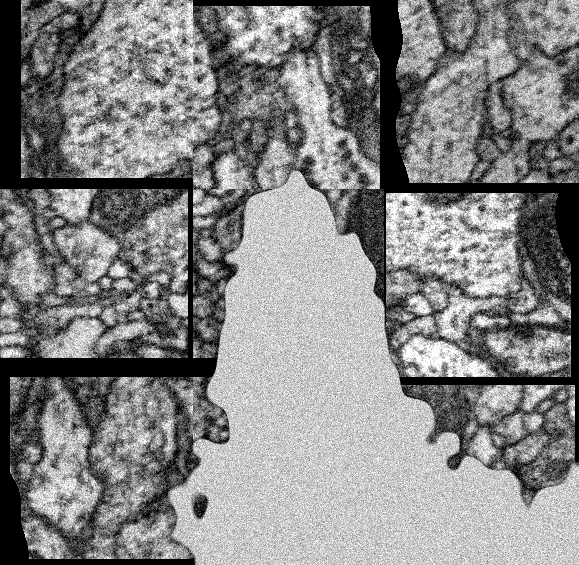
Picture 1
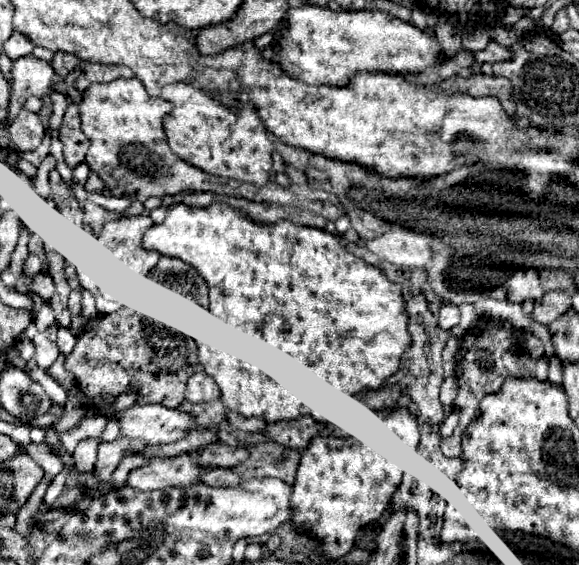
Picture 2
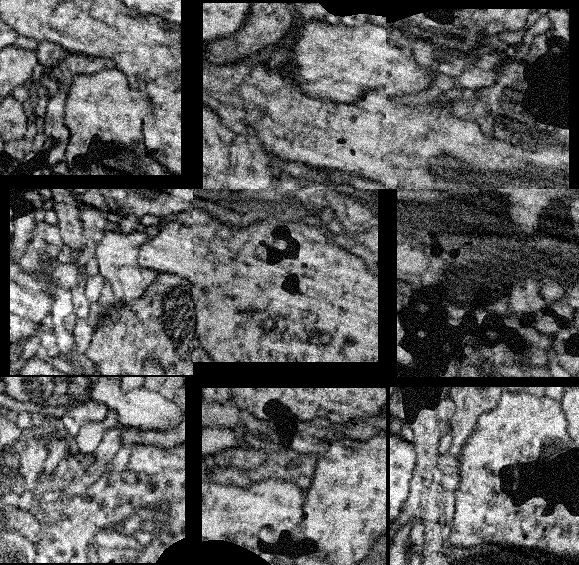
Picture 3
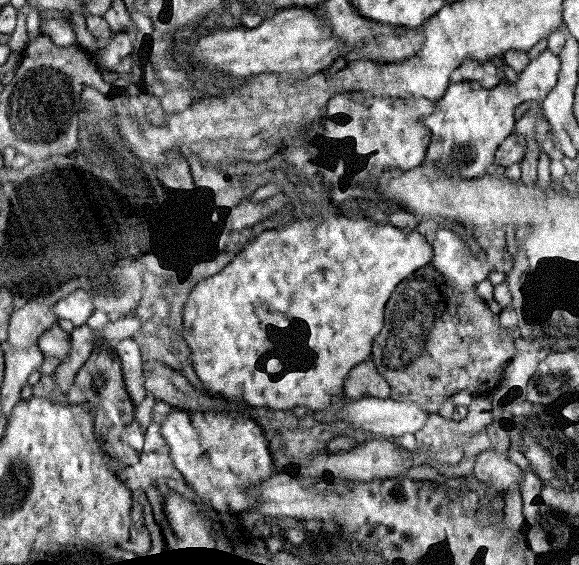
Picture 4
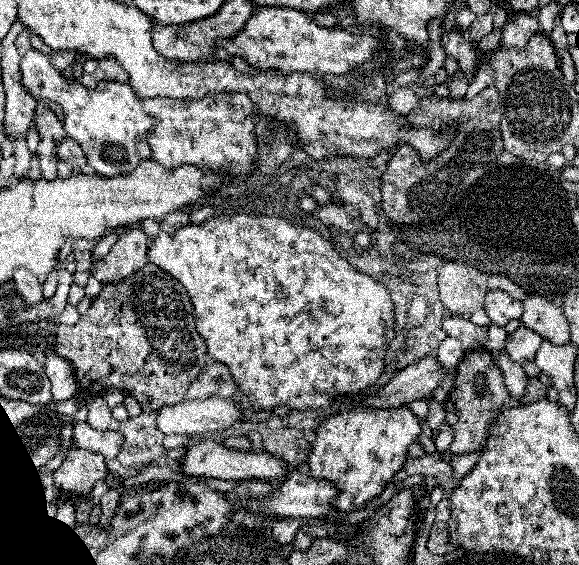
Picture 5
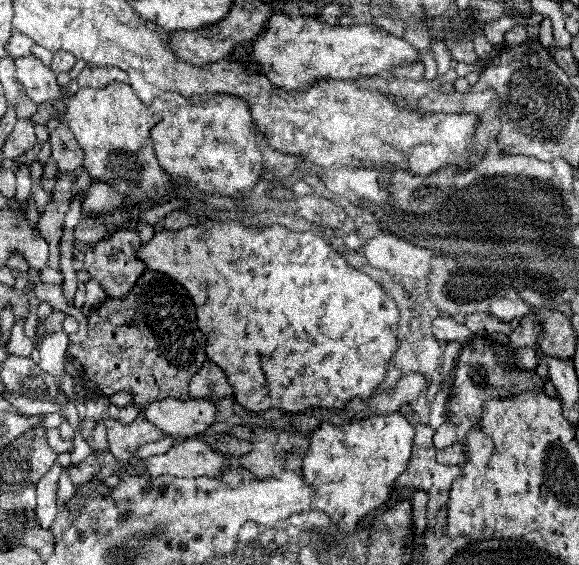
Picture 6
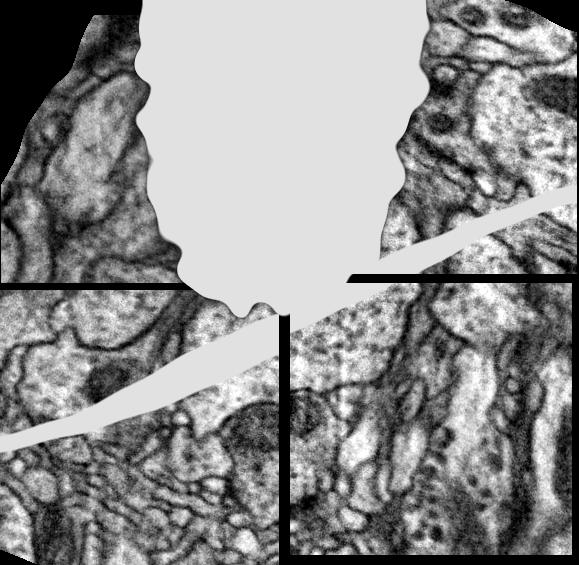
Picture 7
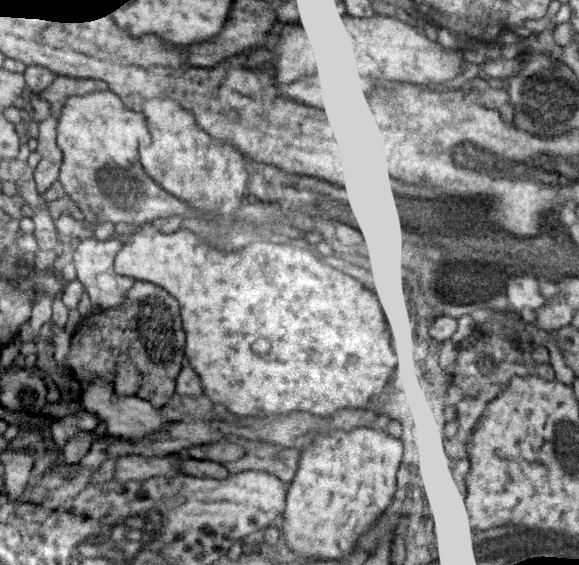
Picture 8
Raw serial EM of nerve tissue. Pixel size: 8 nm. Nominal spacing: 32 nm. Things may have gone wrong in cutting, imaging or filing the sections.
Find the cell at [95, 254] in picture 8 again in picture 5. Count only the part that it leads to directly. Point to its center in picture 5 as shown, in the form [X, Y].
[130, 252]

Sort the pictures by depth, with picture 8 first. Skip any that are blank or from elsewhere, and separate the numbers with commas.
8, 3, 2, 7, 6, 1, 4, 5

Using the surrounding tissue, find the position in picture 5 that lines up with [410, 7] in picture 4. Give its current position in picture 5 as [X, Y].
[168, 7]

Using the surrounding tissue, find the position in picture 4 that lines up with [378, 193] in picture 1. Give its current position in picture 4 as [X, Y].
[21, 207]

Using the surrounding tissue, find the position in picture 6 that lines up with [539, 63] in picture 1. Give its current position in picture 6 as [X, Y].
[142, 121]

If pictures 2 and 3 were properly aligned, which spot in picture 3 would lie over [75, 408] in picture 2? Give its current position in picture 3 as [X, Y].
[78, 392]

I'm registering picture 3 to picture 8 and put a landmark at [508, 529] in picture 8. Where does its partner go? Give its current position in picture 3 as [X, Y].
[492, 545]

